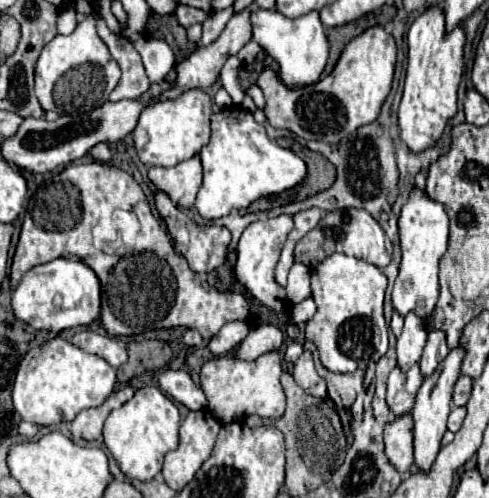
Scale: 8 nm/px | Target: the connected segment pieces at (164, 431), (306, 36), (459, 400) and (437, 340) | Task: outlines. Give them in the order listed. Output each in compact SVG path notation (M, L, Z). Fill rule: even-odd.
M146 384L134 392L132 400L110 412L104 424L104 444L130 480L146 482L160 472L164 456L178 448L178 426L180 412L176 404L160 388Z
M254 10L252 12L252 40L258 42L280 66L280 78L286 86L308 86L320 80L328 62L328 38L320 12L312 10L300 18L286 18L278 10Z
M460 376L454 386L454 406L464 406L470 398L470 392L472 392L472 378Z
M430 328L428 330L428 342L424 346L424 354L420 358L420 366L422 366L422 374L430 376L434 372L434 368L446 358L446 354L450 352L448 344L446 344L446 332L444 330L436 330Z

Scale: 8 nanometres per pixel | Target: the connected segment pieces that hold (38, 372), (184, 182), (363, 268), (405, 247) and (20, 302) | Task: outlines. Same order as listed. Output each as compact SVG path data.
M52 338L42 346L34 346L20 362L12 400L22 420L52 426L60 422L72 422L82 410L100 406L116 386L116 370L100 356L88 354L68 340Z
M198 156L184 160L172 168L152 166L148 178L154 186L166 192L180 208L192 208L198 190L202 188L202 162Z
M332 254L324 258L312 270L312 298L318 306L312 320L306 322L304 336L306 340L314 342L320 352L320 362L332 372L356 372L358 368L366 368L370 360L378 362L388 350L388 326L384 320L384 290L386 290L386 276L374 264L364 260L346 256L346 254Z
M414 188L398 218L402 264L392 292L392 306L398 314L406 316L408 312L416 312L422 318L432 316L438 302L438 262L448 248L448 226L450 220L444 204L434 202L424 190Z
M58 258L28 270L18 288L12 294L12 310L18 320L30 324L36 330L66 330L76 326L88 326L100 316L100 280L92 268L84 262Z

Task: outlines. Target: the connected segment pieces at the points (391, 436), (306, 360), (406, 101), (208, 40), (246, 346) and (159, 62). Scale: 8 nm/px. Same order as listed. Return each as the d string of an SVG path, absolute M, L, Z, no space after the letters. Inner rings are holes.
M402 414L396 416L392 422L384 428L384 444L386 444L386 456L390 458L392 466L400 474L408 472L408 468L414 462L412 456L412 416Z
M306 350L292 368L292 376L298 382L298 386L302 386L308 394L324 398L326 396L326 384L324 380L318 376L318 372L314 370L314 362L312 362L312 354Z
M440 6L426 8L408 30L410 58L398 112L398 126L402 142L412 152L436 146L446 122L456 114L456 90L464 72L464 42L466 32L462 26L456 26L452 32L446 30L444 10Z
M228 6L228 8L224 8L224 10L218 10L218 12L212 12L208 18L206 18L206 22L202 24L204 26L204 32L202 32L202 44L204 46L210 46L218 36L220 36L220 32L224 30L224 26L226 26L226 22L230 20L230 16L234 14L234 8L232 6Z
M272 324L256 326L242 340L242 344L236 348L234 358L236 360L256 360L258 356L262 356L266 352L280 350L282 342L284 342L284 334L280 328L276 328Z
M150 36L138 38L132 42L132 46L142 56L142 62L146 66L146 74L152 82L162 82L170 70L176 66L176 56L172 48L164 40L156 40Z

